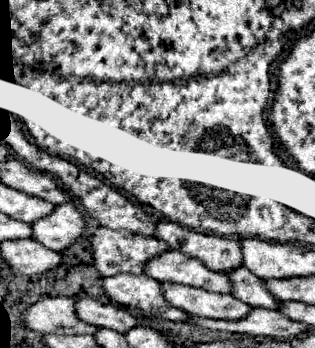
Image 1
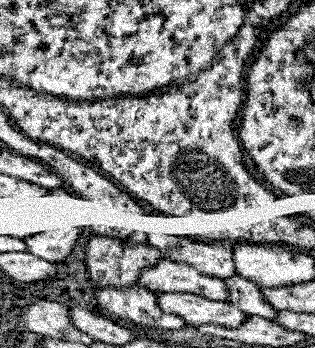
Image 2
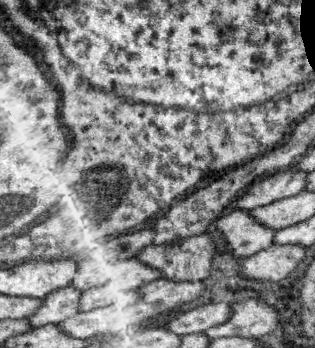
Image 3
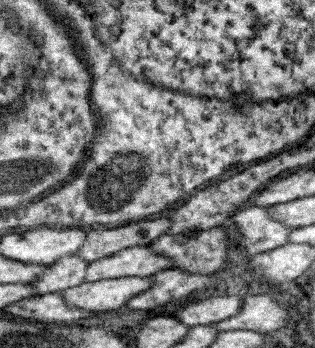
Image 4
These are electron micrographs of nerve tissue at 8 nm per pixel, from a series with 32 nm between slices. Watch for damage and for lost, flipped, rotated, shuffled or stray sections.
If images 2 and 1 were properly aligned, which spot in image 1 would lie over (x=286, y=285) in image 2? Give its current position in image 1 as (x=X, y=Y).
(x=296, y=279)

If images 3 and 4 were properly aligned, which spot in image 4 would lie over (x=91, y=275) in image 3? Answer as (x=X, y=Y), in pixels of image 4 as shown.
(x=99, y=247)

